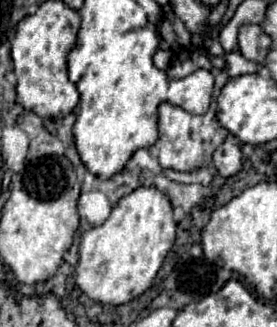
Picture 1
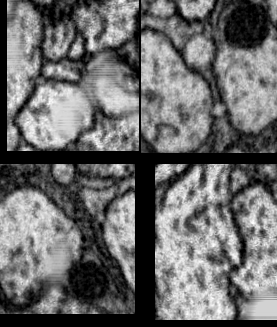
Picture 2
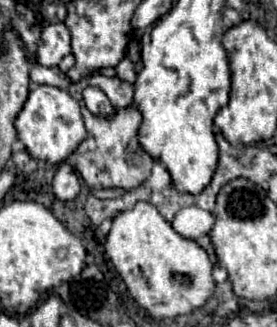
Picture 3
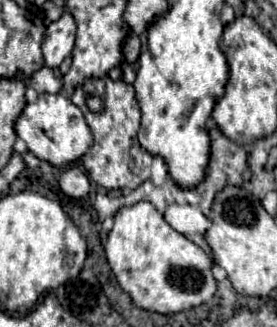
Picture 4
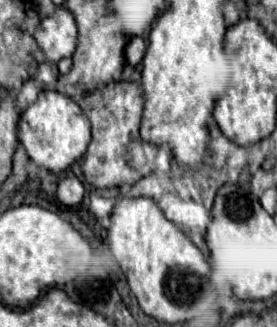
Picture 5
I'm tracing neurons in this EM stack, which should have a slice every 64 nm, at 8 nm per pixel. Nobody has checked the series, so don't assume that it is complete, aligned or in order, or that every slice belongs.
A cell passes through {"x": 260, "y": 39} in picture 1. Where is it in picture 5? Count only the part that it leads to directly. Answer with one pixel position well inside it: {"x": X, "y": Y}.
{"x": 58, "y": 37}

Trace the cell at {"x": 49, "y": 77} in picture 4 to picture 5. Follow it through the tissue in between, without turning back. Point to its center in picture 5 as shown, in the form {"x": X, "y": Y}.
{"x": 47, "y": 75}

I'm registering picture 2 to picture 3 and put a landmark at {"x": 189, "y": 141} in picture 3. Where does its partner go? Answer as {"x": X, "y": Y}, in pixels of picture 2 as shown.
{"x": 204, "y": 302}

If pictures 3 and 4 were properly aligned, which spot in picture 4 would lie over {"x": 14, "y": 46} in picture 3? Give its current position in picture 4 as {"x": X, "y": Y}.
{"x": 17, "y": 52}

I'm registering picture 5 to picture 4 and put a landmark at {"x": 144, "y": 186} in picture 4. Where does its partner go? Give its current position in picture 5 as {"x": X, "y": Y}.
{"x": 145, "y": 182}

